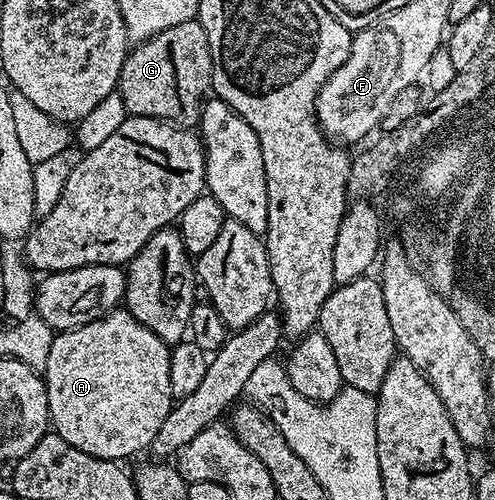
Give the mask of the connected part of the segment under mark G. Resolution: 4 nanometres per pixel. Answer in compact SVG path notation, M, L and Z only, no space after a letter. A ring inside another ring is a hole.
M193 18L181 25L173 25L173 29L165 29L151 39L136 42L127 52L127 60L124 61L119 74L117 93L123 99L128 115L163 119L167 123L191 129L198 124L199 114L203 112L203 104L211 91L212 73L209 37L205 37L205 29L198 18Z

